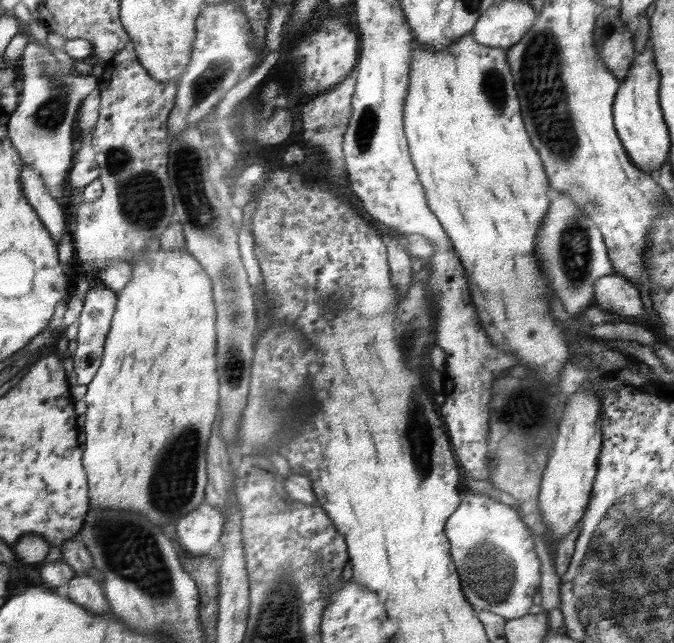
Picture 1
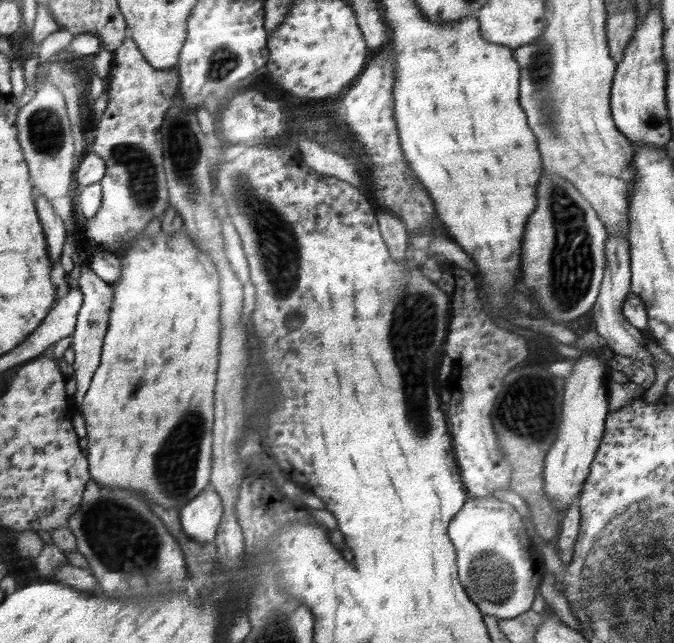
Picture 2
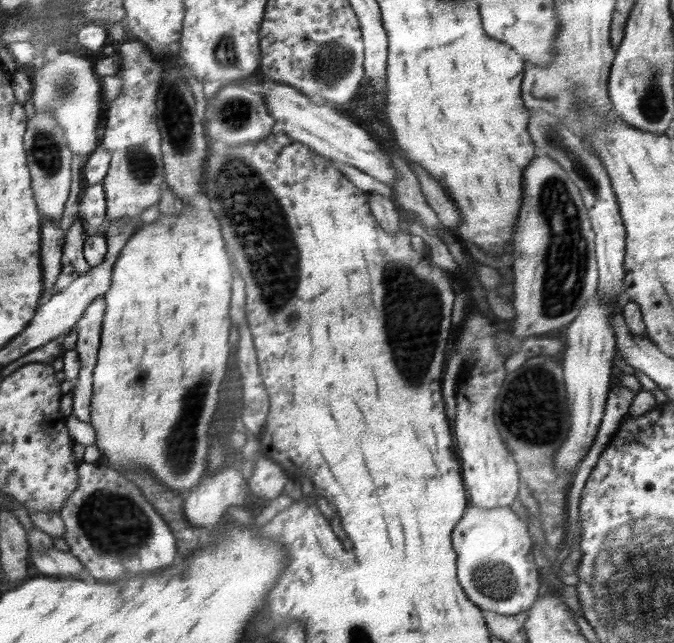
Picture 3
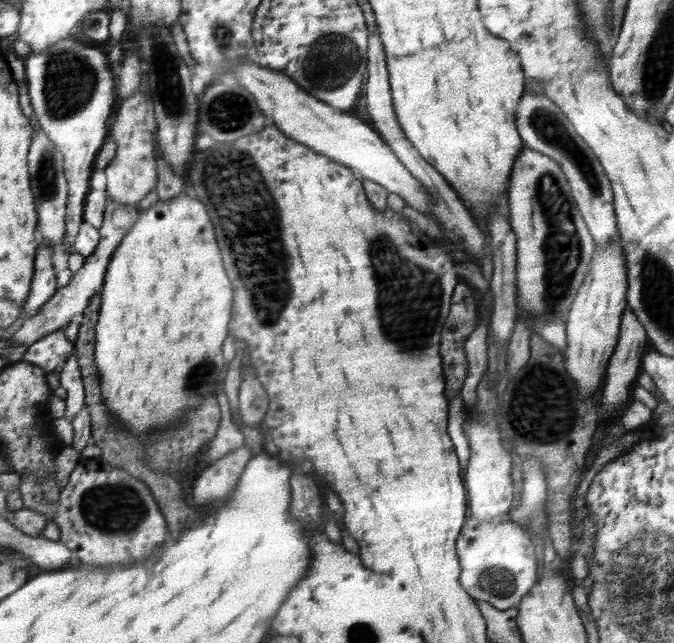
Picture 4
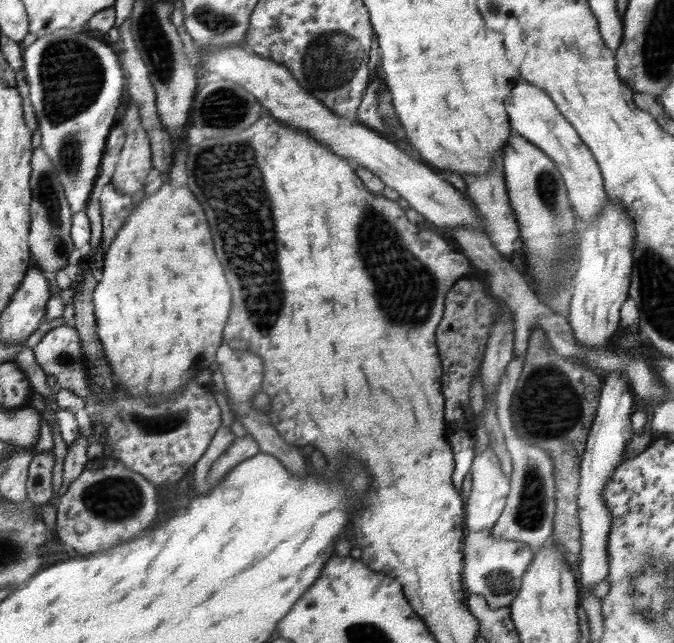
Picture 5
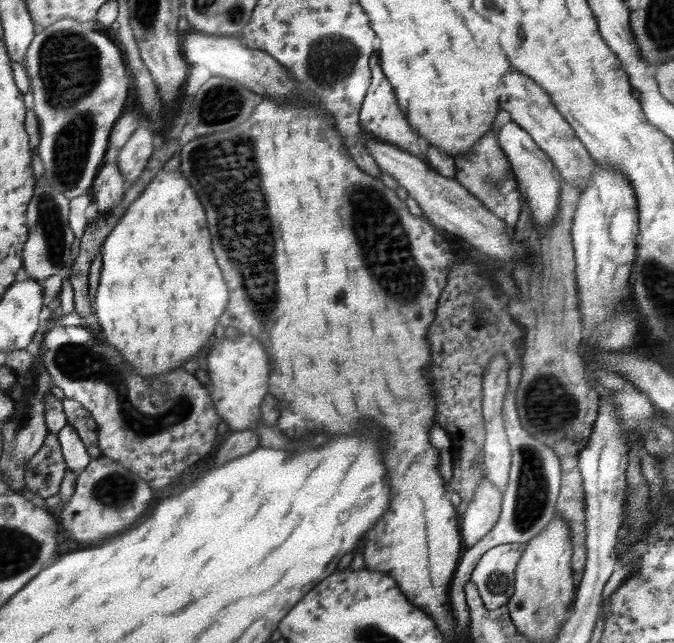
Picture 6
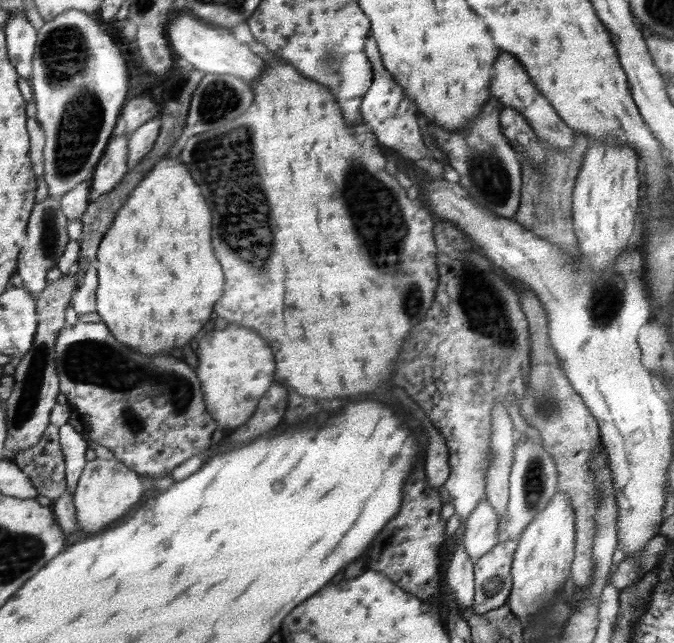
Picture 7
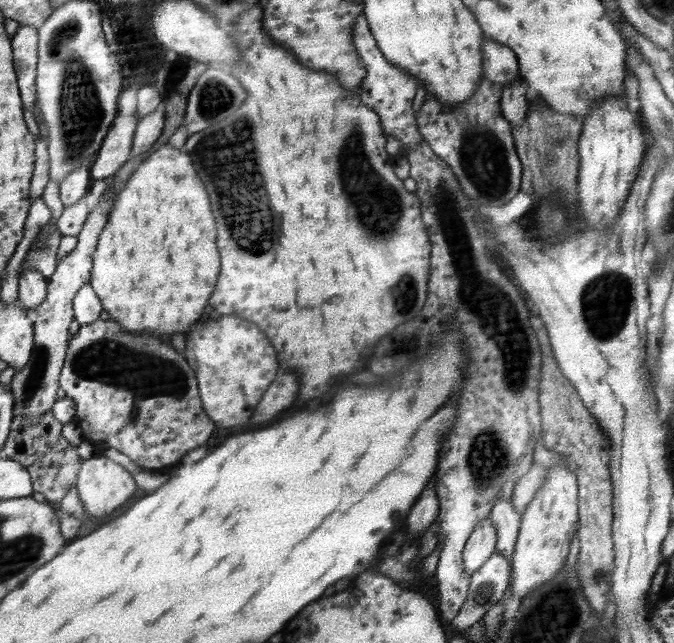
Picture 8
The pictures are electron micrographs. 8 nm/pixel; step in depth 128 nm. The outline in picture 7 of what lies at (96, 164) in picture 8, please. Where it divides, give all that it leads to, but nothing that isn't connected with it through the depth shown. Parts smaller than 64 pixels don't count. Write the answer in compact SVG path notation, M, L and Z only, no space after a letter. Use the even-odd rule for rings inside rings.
M128 134L113 135L102 160L96 165L94 177L91 178L91 190L100 192L101 195L112 191L122 178L129 172Z

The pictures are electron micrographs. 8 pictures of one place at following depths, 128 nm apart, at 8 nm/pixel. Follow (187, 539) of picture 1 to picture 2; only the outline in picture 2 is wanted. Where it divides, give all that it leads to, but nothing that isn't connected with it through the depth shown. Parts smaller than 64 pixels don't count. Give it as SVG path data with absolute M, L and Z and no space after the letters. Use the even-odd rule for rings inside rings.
M213 488L204 490L180 510L180 524L188 538L198 542L212 542L225 512L219 493Z

